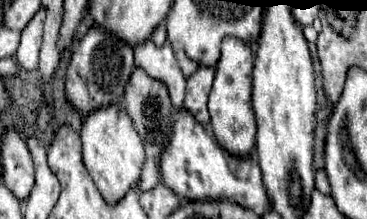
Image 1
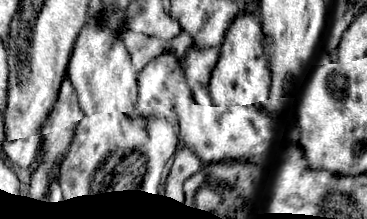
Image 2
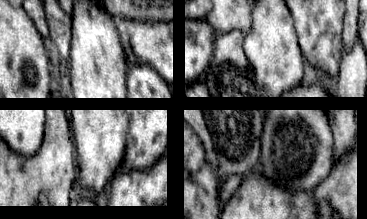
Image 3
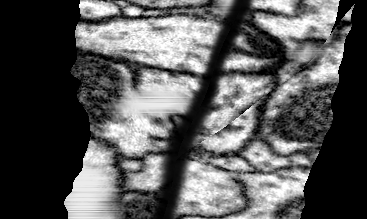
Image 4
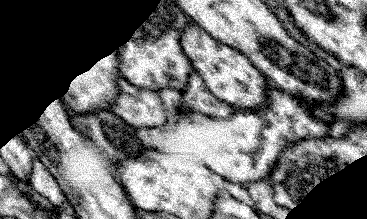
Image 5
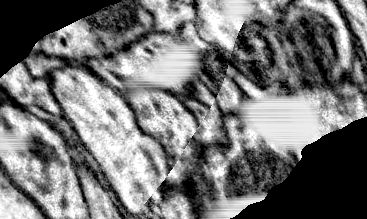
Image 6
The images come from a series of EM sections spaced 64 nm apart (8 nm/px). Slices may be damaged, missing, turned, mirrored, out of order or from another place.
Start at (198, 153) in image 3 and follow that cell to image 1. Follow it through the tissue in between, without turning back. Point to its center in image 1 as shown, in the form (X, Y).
(197, 86)

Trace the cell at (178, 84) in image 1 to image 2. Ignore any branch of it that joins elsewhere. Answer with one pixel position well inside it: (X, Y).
(145, 16)

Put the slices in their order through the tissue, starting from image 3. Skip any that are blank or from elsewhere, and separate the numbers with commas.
3, 6, 1, 4, 5, 2

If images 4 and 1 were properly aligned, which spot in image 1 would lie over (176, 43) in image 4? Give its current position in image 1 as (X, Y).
(285, 70)

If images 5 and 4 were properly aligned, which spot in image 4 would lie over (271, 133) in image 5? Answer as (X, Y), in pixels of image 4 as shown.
(215, 115)

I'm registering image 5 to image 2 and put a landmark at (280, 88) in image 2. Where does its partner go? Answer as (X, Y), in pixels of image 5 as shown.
(250, 42)

